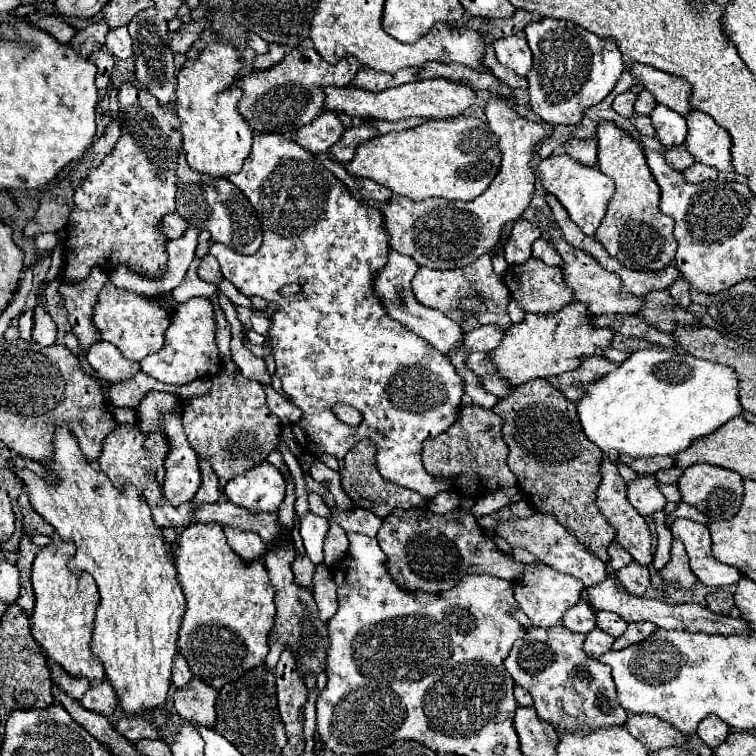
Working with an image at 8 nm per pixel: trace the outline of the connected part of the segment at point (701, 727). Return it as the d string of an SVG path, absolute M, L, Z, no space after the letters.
M706 716L700 724L698 724L698 730L696 730L696 734L710 746L710 748L716 748L716 746L720 746L724 740L726 740L726 736L728 736L728 726L718 718L718 716Z

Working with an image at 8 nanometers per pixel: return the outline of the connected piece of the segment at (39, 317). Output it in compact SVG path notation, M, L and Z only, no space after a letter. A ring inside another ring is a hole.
M42 308L34 310L32 338L34 338L34 342L38 342L42 346L52 346L56 342L56 324Z

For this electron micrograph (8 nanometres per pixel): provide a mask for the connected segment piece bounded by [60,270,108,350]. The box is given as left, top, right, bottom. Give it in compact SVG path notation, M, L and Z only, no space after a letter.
M90 272L90 276L78 284L64 284L60 286L60 296L68 310L68 320L72 324L74 334L80 340L82 350L100 340L100 330L94 326L94 306L98 302L98 294L108 282L104 272Z

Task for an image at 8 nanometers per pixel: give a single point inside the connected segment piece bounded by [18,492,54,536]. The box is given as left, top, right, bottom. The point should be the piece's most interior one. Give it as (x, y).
(33, 524)

